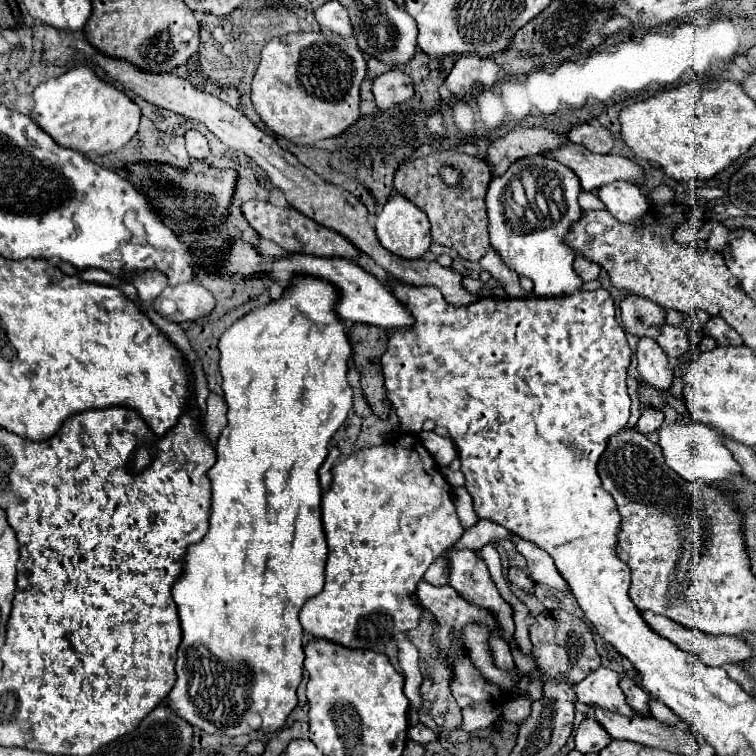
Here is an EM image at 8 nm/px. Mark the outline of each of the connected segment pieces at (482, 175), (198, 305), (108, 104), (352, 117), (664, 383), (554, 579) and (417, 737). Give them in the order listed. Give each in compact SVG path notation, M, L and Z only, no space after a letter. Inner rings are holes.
M459 150L435 152L413 162L405 162L395 172L395 188L401 196L411 200L417 208L421 208L431 222L431 236L437 244L453 248L461 258L477 262L491 248L487 240L487 210L485 210L485 194L491 182L491 170L485 160L477 156L469 156ZM443 166L451 166L463 174L461 182L451 188L443 182L439 170Z
M197 282L177 284L175 288L165 288L153 302L153 308L171 322L195 322L211 314L215 308L215 298L205 286Z
M87 66L71 68L63 76L51 78L51 80L39 84L33 92L33 102L35 102L35 106L31 110L31 116L35 118L39 128L43 132L47 132L59 146L71 148L71 150L81 152L85 156L89 156L89 154L105 156L109 152L115 152L115 150L123 148L137 134L137 126L139 126L139 120L141 120L141 108L133 100L129 100L129 96L123 90L99 80L93 74L93 70L87 68Z
M327 30L311 34L287 34L273 38L261 50L261 64L253 78L251 100L261 120L277 136L299 146L313 146L319 140L343 134L359 120L359 84L365 78L365 72L367 62L355 44L355 38L343 38Z
M639 338L639 344L635 348L637 354L637 370L639 376L649 382L655 388L669 388L673 382L673 368L669 364L669 358L663 356L663 350L653 338Z
M511 534L511 542L515 544L517 552L525 556L533 582L543 582L543 584L547 584L551 588L559 588L559 590L567 588L567 582L559 576L553 560L551 560L551 556L543 548L535 546L529 540L523 540L517 534Z
M417 724L417 726L409 728L409 730L407 730L407 736L409 736L411 740L419 742L419 744L425 744L425 742L433 742L433 740L437 740L437 734L435 734L433 730L425 728L423 724Z

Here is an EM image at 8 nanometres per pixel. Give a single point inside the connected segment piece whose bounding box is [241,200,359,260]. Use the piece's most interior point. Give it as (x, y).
(290, 229)

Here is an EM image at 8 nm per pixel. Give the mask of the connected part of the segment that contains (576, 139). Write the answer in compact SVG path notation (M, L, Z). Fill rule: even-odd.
M575 124L567 132L567 138L573 144L581 144L595 154L609 154L611 148L613 148L613 134L607 128L601 128L601 126Z

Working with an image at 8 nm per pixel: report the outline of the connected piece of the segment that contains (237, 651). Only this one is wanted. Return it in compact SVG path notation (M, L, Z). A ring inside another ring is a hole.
M299 276L293 280L293 288L283 292L283 298L277 302L271 302L267 306L259 306L251 310L247 316L237 320L229 330L223 332L219 338L219 368L223 376L223 394L225 402L229 406L227 412L227 426L223 428L219 440L217 440L217 462L207 472L211 480L211 516L209 516L209 532L203 536L201 542L191 544L183 556L183 570L173 584L173 600L179 610L179 620L183 628L183 640L177 652L177 680L171 688L171 692L165 698L165 706L171 708L177 716L187 720L191 726L201 728L209 734L219 736L239 736L239 734L251 734L255 732L255 726L249 724L249 718L255 718L255 714L261 718L261 730L263 732L275 732L279 730L289 712L297 706L297 686L301 682L303 674L303 628L299 624L299 610L305 604L307 598L319 594L323 590L325 582L325 560L327 560L327 540L321 524L321 486L317 470L323 464L329 448L331 436L337 432L337 428L345 422L347 412L351 410L351 386L347 382L347 358L351 356L351 346L345 334L345 328L341 326L339 316L333 312L335 302L339 294L335 292L333 284L327 284L319 278L311 276Z

